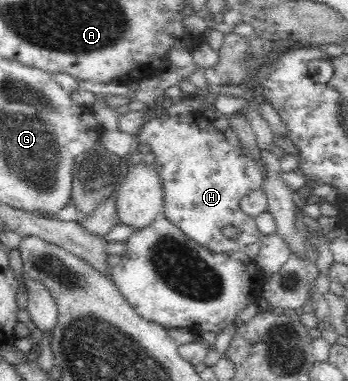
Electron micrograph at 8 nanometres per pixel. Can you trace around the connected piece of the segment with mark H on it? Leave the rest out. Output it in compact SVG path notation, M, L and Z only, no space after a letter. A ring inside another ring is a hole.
M203 112L183 113L179 116L163 116L149 120L141 131L135 136L137 144L146 142L155 154L155 171L163 179L165 191L164 214L183 234L197 244L218 253L245 251L249 244L258 242L261 234L253 216L245 215L241 209L241 200L249 192L262 187L264 175L261 174L258 160L253 154L244 149L236 149L221 130L214 128L212 121L208 120ZM231 225L239 229L236 237L225 237L222 230Z

